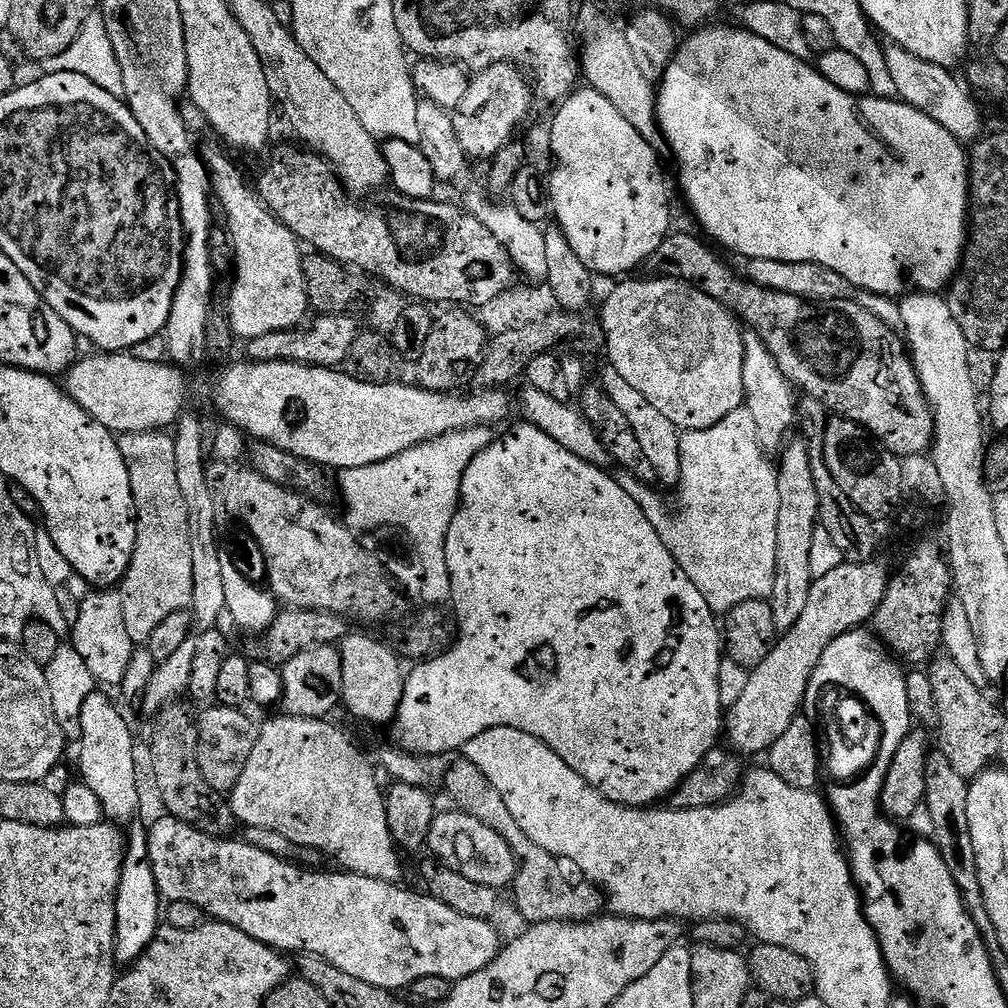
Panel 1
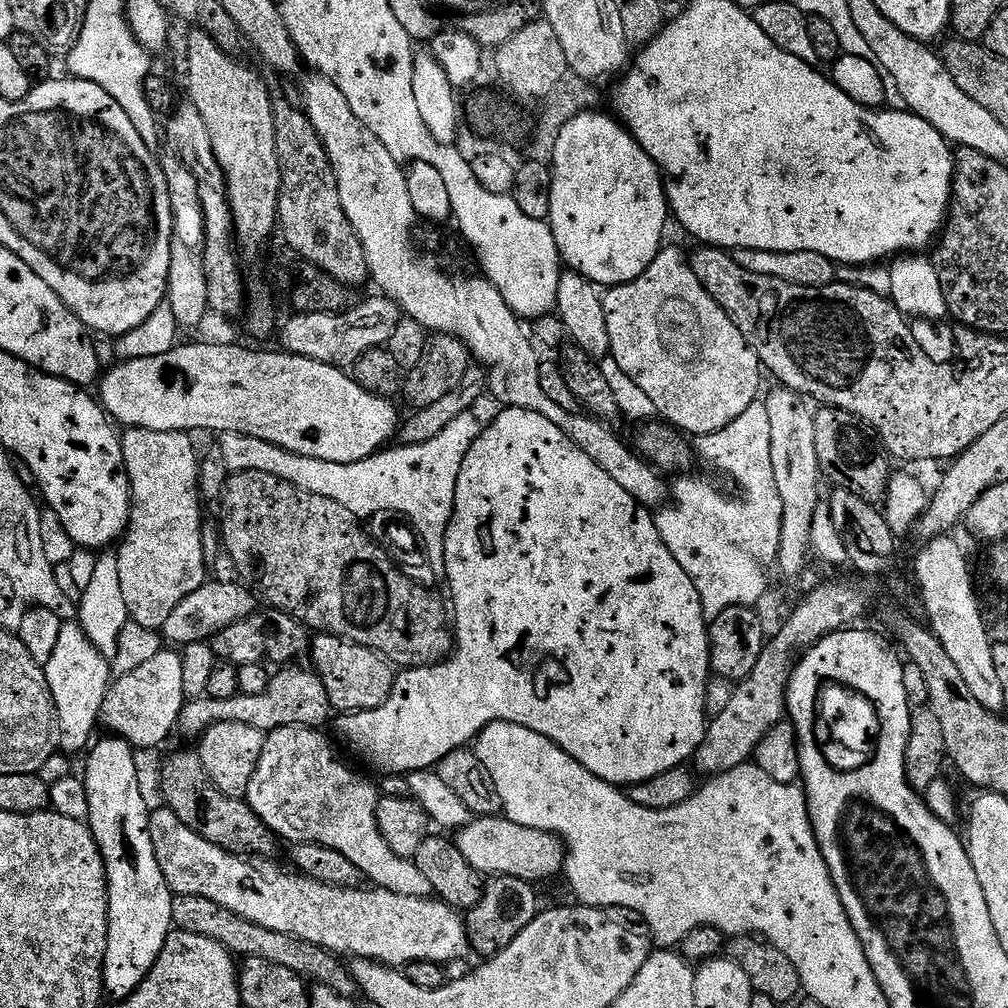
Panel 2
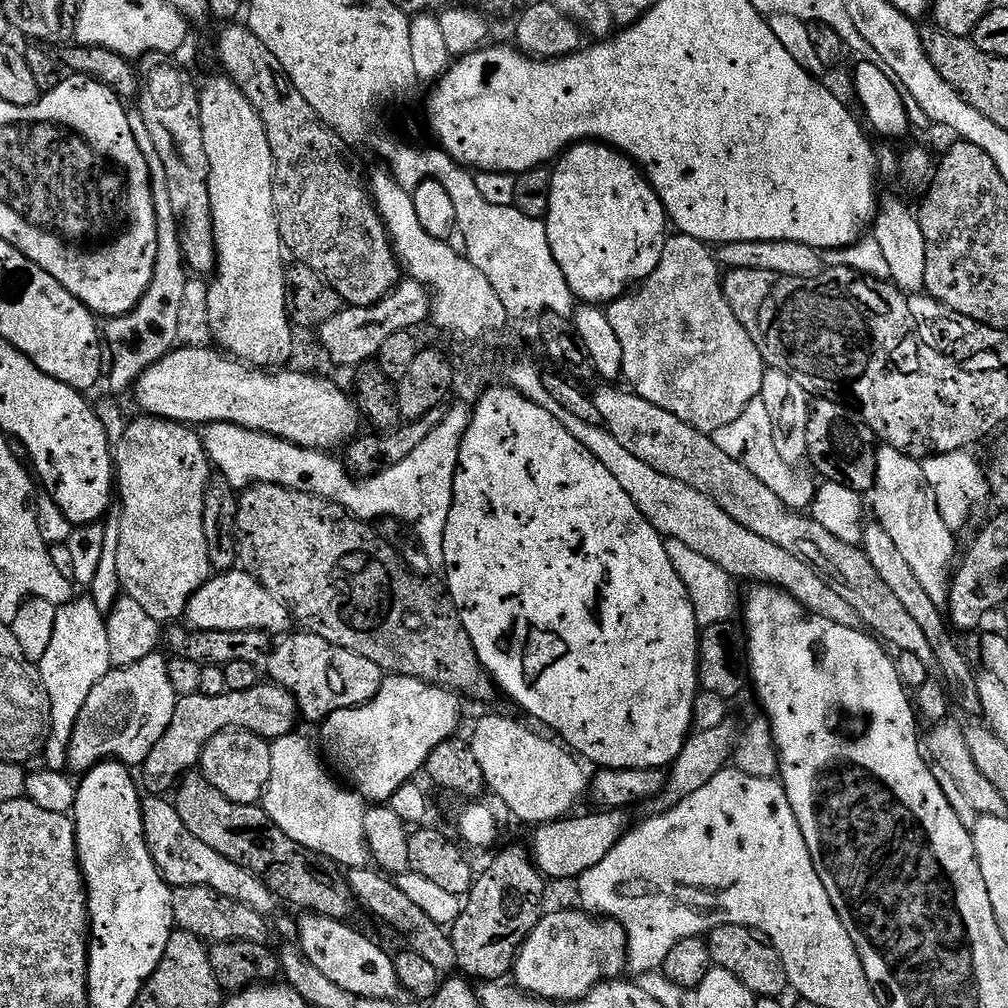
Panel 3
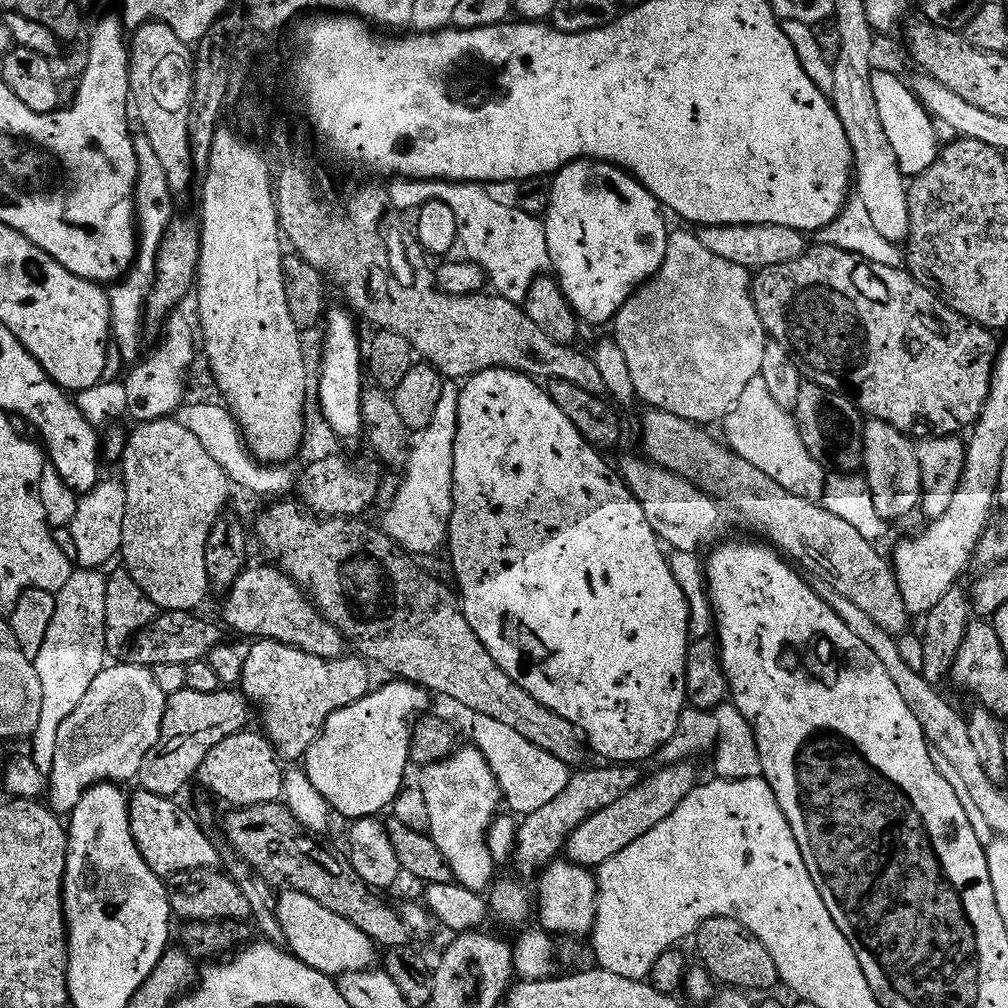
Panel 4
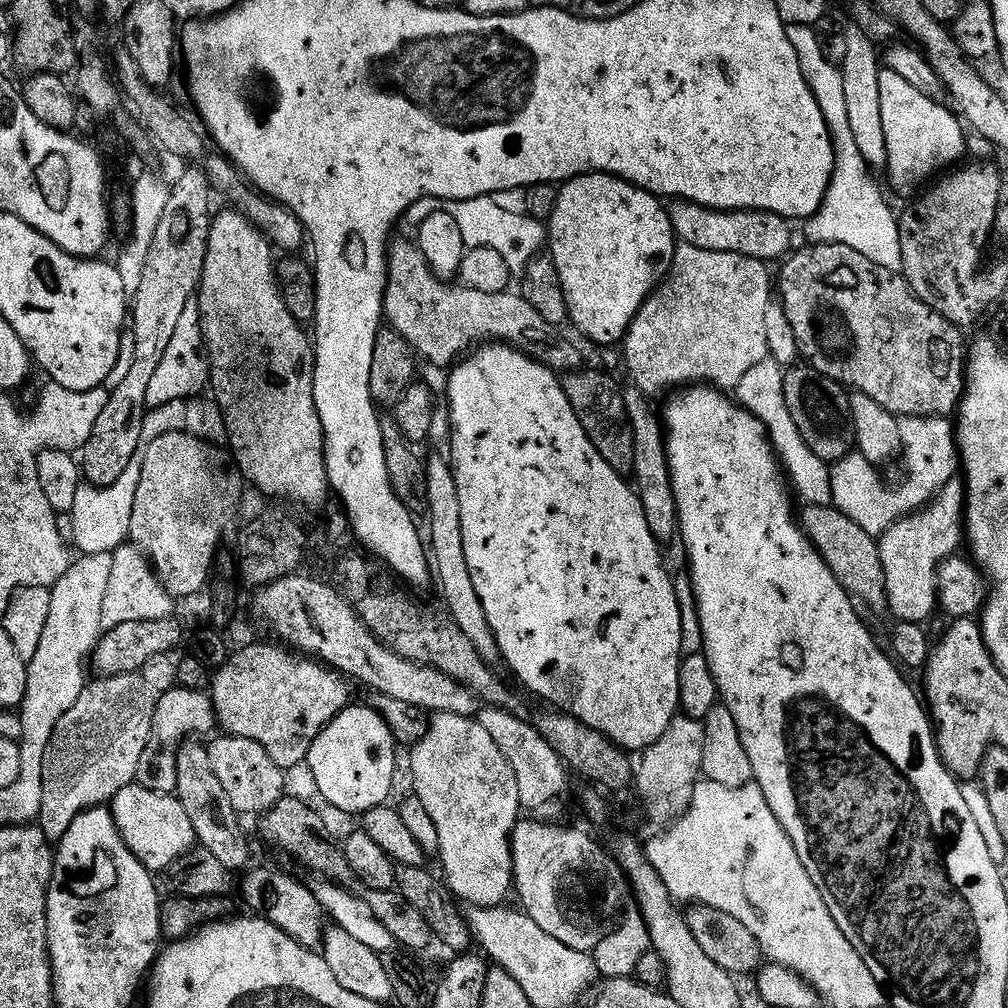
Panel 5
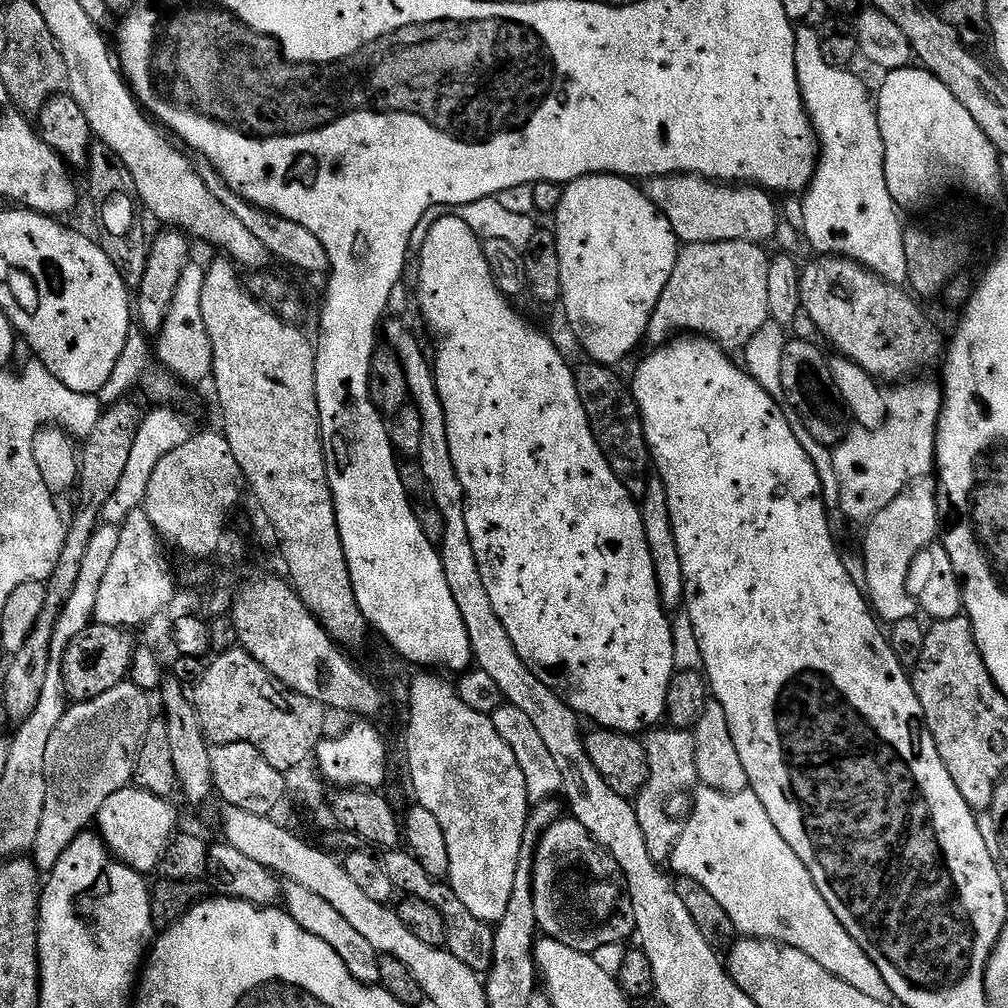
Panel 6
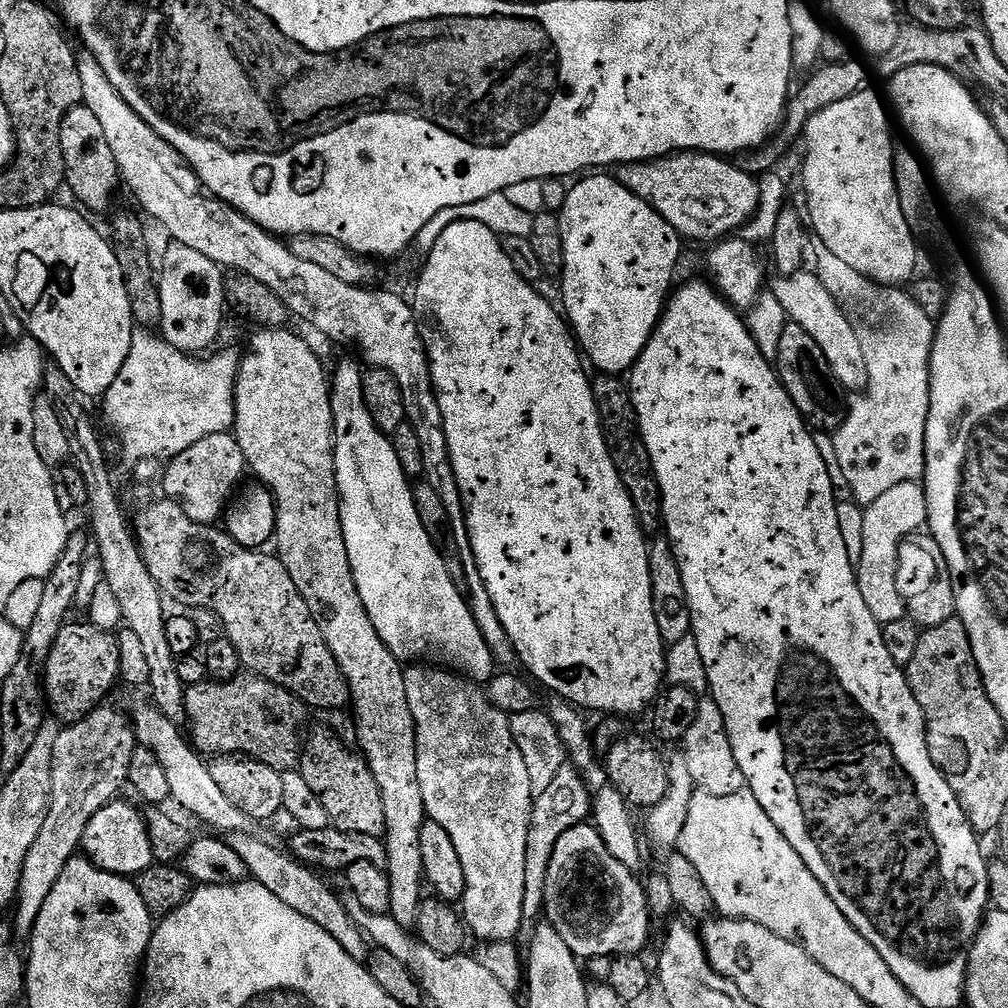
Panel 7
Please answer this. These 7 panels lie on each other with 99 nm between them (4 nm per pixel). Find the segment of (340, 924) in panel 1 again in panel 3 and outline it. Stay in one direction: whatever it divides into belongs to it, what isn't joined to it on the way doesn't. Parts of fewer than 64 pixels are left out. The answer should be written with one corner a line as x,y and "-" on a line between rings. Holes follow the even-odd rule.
160,794
149,795
142,804
142,822
156,869
172,888
206,886
226,898
234,898
234,902
250,905
255,912
265,914
271,914
278,907
276,895
253,872
234,866
230,858
222,858
222,854
210,850
210,846
205,846
201,840
194,838
194,834
190,834
190,830
186,830
186,826
182,826
182,818
178,818
178,810
171,799

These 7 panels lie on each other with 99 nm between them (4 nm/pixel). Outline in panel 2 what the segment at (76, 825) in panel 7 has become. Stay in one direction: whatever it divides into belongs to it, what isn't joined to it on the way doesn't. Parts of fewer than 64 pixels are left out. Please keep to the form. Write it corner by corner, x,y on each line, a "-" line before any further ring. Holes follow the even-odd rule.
163,650
150,662
138,666
125,676
117,676
108,685
108,693
100,706
99,723
108,727
113,736
119,736
133,749
156,748
171,732
177,731
180,711
186,697
182,690
182,658
176,650

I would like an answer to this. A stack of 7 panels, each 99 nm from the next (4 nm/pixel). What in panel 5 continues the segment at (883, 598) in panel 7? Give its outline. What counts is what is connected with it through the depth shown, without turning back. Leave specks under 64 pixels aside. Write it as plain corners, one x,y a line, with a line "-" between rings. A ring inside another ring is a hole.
953,478
946,487
940,489
938,495
931,502
924,505
923,509
918,512
911,513
904,516
898,522
894,522
894,526
890,526
885,530
884,535
879,537
878,543
880,545
880,557
882,558
882,570
886,576
886,598
888,599
888,612
891,615
896,615
895,618
899,623
902,624
924,624
928,622
928,619
932,616
932,611
937,611
938,608
938,597
936,594
936,571
940,569
940,564
943,560
948,560
952,556
957,555
959,546
962,544
962,525
964,523
964,501
966,499
966,489
964,486
963,479

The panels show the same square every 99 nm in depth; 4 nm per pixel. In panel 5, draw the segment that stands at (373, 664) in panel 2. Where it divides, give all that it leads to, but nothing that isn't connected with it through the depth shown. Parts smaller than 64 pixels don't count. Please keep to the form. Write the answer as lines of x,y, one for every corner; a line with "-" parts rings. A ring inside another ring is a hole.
248,644
241,652
233,651
228,661
215,669
210,695
216,723
227,735
258,742
278,767
291,770
307,761
314,738
343,708
349,707
350,684
339,672
308,658
294,660
280,648

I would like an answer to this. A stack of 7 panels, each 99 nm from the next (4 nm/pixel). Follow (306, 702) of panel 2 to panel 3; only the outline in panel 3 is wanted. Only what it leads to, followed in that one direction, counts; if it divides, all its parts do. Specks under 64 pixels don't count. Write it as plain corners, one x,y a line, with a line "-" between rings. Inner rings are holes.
261,682
245,692
223,692
217,696
182,696
176,701
174,718
166,726
166,734
154,742
154,750
144,760
142,788
148,794
168,794
181,779
199,765
202,750
214,734
222,734
229,728
253,732
269,742
280,736
293,735
292,728
298,721
296,699
281,684

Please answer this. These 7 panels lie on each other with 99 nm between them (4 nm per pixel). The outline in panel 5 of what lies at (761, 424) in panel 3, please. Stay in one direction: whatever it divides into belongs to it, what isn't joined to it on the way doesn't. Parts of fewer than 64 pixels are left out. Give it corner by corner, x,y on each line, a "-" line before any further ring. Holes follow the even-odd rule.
771,358
758,362
758,366
753,366
747,372
746,378
742,378
742,382
736,385
735,399
740,407
763,422
768,439
776,450
795,495
799,499
801,496
805,505
829,506
832,504
832,474
829,465
822,458
818,458
818,454
814,454
810,446
806,446
798,426
794,426
794,418
790,418
790,410
784,397
784,374
785,369

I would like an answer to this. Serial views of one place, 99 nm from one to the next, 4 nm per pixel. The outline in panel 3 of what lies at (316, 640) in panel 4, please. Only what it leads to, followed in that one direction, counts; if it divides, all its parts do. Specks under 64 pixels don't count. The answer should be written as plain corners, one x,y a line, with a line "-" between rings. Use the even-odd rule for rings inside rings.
231,570
213,575
195,592
183,614
187,627
197,632
205,632
206,630
258,630
269,634
287,633
294,624
292,616
288,612
288,607
278,598
274,598
274,594
270,594
270,590
266,590
266,586
262,586
251,572
247,570
238,571

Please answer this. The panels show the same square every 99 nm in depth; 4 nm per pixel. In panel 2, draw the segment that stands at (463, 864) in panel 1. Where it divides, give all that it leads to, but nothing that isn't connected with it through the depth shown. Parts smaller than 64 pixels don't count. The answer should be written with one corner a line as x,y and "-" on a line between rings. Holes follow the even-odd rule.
503,815
482,816
469,819
466,827
455,833
454,842
462,852
462,858
474,866
485,878
513,876
519,880
537,882
560,876
564,870
566,844
559,836
530,830
530,826
518,826

